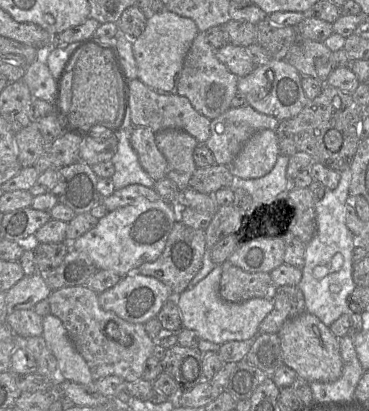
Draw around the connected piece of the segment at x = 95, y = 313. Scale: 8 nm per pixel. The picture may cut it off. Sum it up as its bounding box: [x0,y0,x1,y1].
[47,285,155,382]

